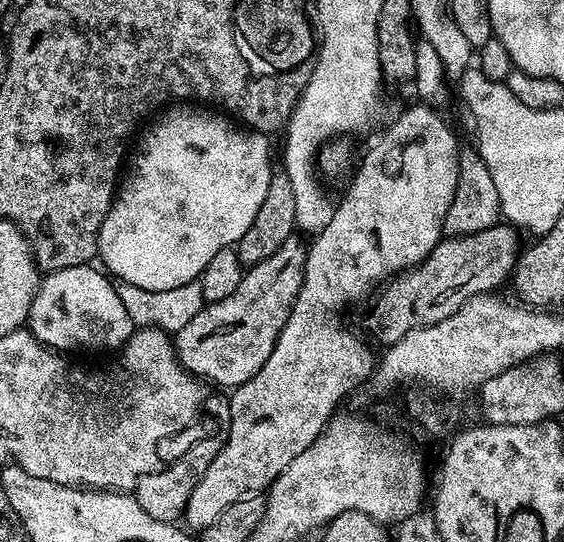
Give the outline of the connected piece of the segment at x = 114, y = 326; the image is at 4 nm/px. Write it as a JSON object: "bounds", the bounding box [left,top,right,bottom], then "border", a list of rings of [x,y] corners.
{"bounds":[28,264,136,354],"border":[[[90,264],[68,266],[41,277],[32,298],[28,331],[43,348],[53,348],[59,354],[110,352],[113,348],[121,349],[136,331],[128,310],[124,310],[124,302],[120,302],[115,281],[105,271],[95,268]]]}

